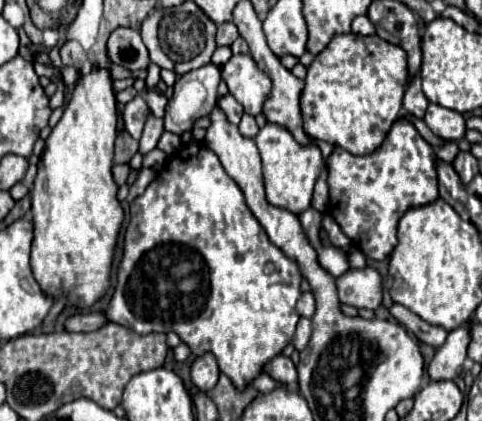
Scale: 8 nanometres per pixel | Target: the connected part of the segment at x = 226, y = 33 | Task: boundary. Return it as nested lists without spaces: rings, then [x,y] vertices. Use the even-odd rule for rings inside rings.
[[[220,24],[216,32],[216,46],[230,46],[238,36],[240,34],[234,24]]]

